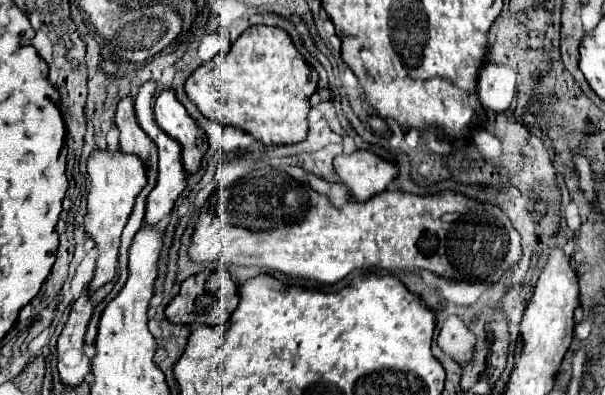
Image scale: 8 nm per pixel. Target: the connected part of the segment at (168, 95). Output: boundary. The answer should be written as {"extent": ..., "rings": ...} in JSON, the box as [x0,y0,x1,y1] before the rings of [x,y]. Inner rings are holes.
{"extent":[155,89,209,175],"rings":[[[163,89],[155,99],[155,119],[167,135],[177,139],[183,147],[183,165],[191,175],[199,169],[201,157],[209,149],[205,131],[191,119],[187,109],[177,101],[173,89]]]}

